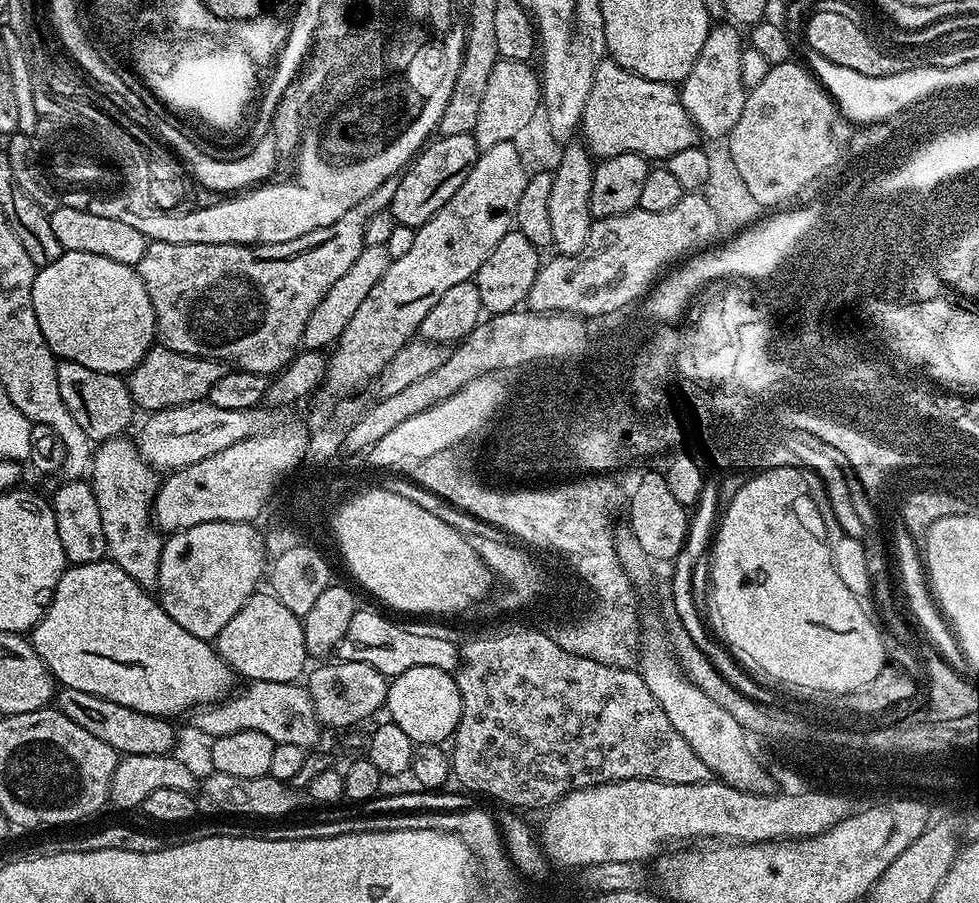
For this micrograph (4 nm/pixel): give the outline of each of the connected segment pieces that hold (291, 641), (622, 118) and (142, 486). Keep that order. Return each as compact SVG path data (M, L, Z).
M258 590L249 600L244 603L242 610L222 626L220 633L214 641L216 652L228 663L229 669L240 676L245 676L245 681L251 682L261 680L262 682L286 682L287 684L299 681L305 675L304 663L310 660L306 650L306 634L304 633L304 622L301 617L296 616L278 597L272 595L271 591Z
M610 58L604 59L598 70L594 70L594 86L590 86L590 98L586 98L578 132L581 137L584 135L584 147L600 160L614 154L638 154L649 162L667 162L670 154L678 154L678 150L690 150L698 144L696 123L690 114L686 114L686 106L682 106L677 85L654 82L650 78L627 72Z
M128 438L103 441L95 449L90 465L90 483L102 514L102 534L106 534L107 555L134 582L149 590L158 582L158 566L164 540L154 527L152 504L162 480L155 468L140 456L137 445Z

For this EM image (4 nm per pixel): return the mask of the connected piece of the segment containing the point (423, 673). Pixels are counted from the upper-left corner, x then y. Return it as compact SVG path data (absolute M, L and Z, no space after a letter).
M414 666L391 677L386 712L392 715L389 716L391 723L400 727L412 739L413 745L443 745L455 733L462 718L462 698L455 675L434 666Z

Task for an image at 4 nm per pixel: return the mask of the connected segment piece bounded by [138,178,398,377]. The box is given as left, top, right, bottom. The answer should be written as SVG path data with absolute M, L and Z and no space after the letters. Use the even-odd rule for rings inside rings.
M393 178L382 182L382 186L378 186L378 190L374 190L369 196L362 198L362 202L358 202L358 206L354 206L346 215L338 218L338 222L330 222L330 226L310 230L310 234L302 234L302 238L290 238L290 242L274 242L273 244L183 244L182 242L151 241L148 249L142 254L138 271L142 282L146 286L146 294L150 294L150 302L154 306L159 343L178 354L190 354L194 358L210 358L216 360L219 364L231 366L241 372L253 372L254 374L271 377L273 374L282 371L296 357L296 353L301 347L306 322L310 322L310 314L314 314L314 306L318 306L318 302L322 302L322 298L326 298L330 286L334 286L334 282L338 282L338 278L342 278L342 274L346 274L346 270L350 270L350 266L354 266L358 254L362 254L365 246L364 227L368 217L391 209L394 190L398 190L398 179Z

